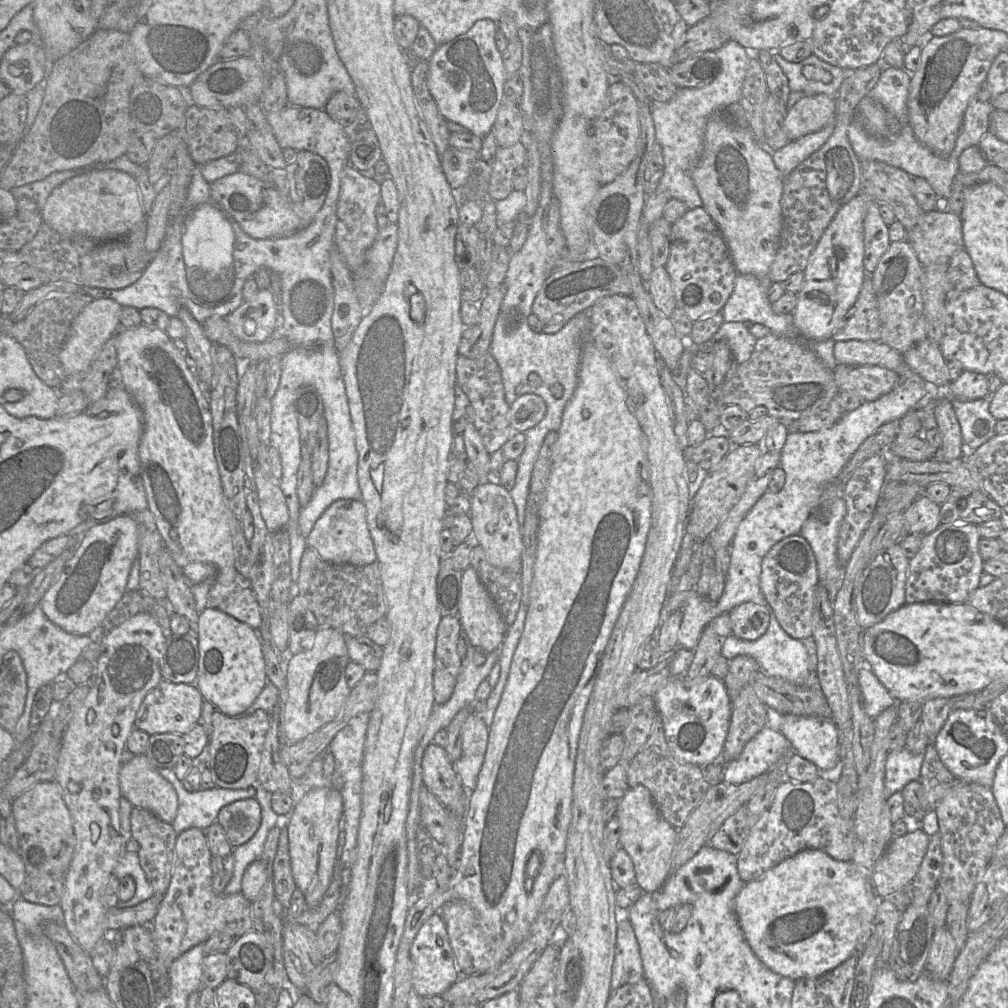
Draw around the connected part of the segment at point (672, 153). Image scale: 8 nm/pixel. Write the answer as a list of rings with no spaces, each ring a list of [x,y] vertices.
[[[730,39],[716,51],[721,61],[721,69],[710,84],[701,88],[679,89],[670,101],[650,104],[656,142],[662,148],[664,160],[664,173],[658,187],[671,198],[682,201],[688,210],[702,206],[702,200],[692,181],[691,173],[702,152],[707,122],[714,114],[739,101],[749,60],[756,57],[758,51],[760,50],[745,49],[737,41]]]

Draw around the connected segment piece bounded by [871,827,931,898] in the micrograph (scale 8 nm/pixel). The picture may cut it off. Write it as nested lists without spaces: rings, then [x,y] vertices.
[[[920,827],[893,838],[873,869],[871,882],[878,897],[884,898],[910,887],[927,852],[930,838]]]

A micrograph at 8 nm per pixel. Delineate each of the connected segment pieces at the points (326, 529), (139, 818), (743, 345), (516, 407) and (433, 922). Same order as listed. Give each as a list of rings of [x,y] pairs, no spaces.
[[[339,499],[333,502],[318,518],[306,541],[308,546],[329,563],[366,566],[377,561],[362,500]]]
[[[133,807],[130,815],[131,838],[139,845],[137,855],[142,870],[151,884],[154,894],[164,895],[172,875],[174,866],[175,842],[177,833],[171,823],[166,823],[152,812],[138,807]]]
[[[726,321],[723,322],[708,345],[720,340],[726,341],[733,358],[738,364],[750,358],[757,342],[757,338],[749,332],[747,325],[742,322]]]
[[[534,393],[519,396],[511,405],[507,418],[512,432],[526,432],[538,424],[544,417],[546,404]]]
[[[440,913],[430,916],[418,930],[410,946],[410,959],[412,962],[412,989],[420,997],[442,996],[446,990],[462,977]]]

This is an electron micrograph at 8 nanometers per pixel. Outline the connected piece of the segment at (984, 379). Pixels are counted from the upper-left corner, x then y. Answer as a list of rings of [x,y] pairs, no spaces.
[[[964,370],[960,377],[950,383],[943,393],[943,397],[951,401],[973,401],[989,397],[988,377],[984,374]]]

